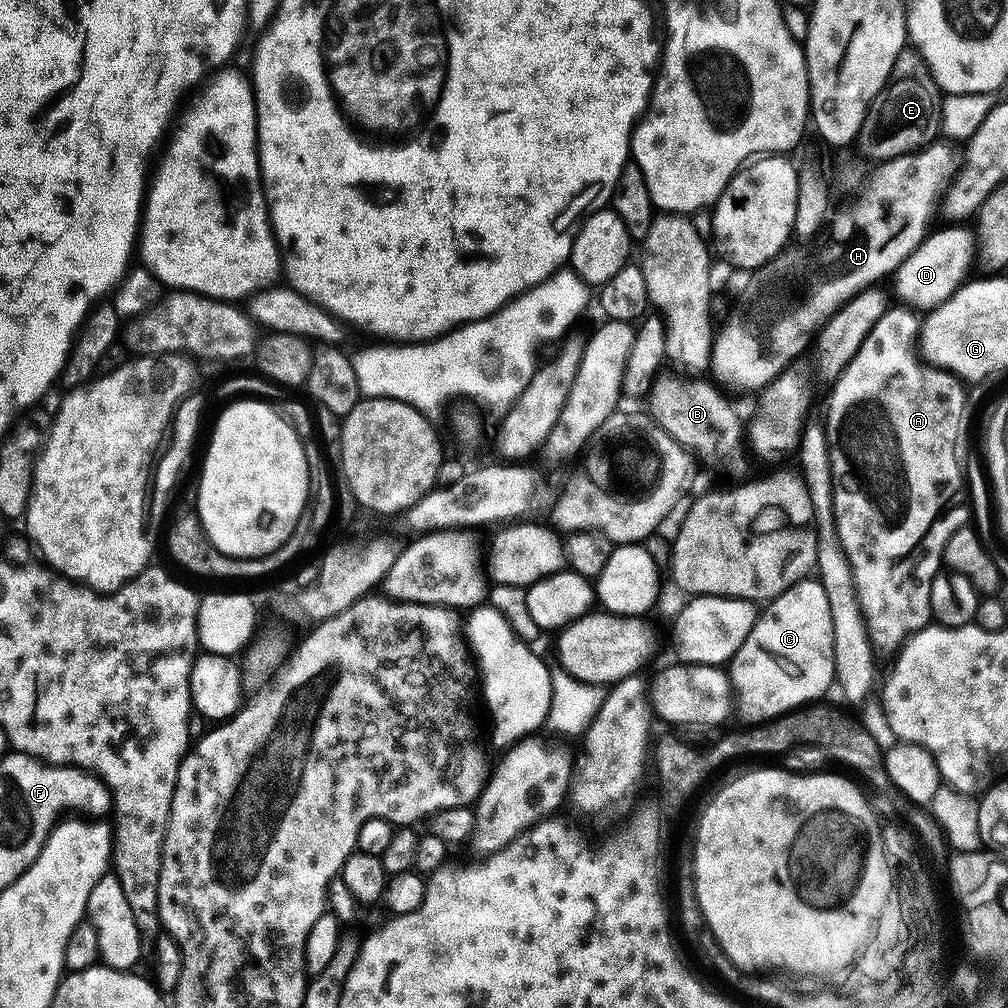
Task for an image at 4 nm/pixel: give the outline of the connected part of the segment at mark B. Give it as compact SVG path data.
M664 368L656 373L646 397L647 413L660 428L674 437L677 444L691 451L696 450L701 460L708 464L724 462L738 455L744 426L726 400L728 398L709 379L706 381L706 378L689 376L673 369Z

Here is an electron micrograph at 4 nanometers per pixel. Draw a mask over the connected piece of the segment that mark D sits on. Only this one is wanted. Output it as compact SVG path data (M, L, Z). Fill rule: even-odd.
M944 226L941 232L928 234L924 240L908 257L901 262L899 268L894 273L896 279L896 296L901 305L907 306L912 310L931 310L937 308L942 302L956 293L956 289L965 283L966 277L969 275L968 266L972 266L974 262L974 236L971 231L968 232L964 226Z

